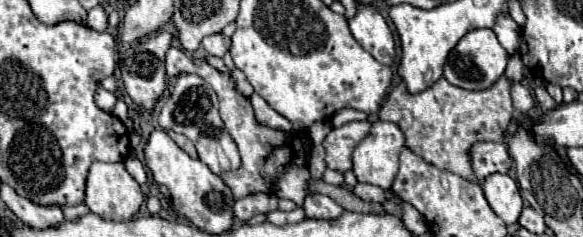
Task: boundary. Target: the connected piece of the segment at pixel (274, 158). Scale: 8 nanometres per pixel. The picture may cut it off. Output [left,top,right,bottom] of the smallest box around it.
[165,47,308,198]

